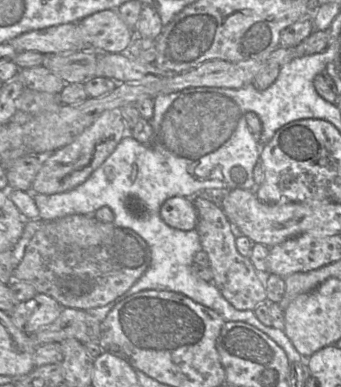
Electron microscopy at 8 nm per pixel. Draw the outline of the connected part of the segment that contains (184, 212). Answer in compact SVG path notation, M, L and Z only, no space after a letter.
M189 197L167 199L160 208L160 217L168 226L182 231L193 230L197 225L197 212Z

